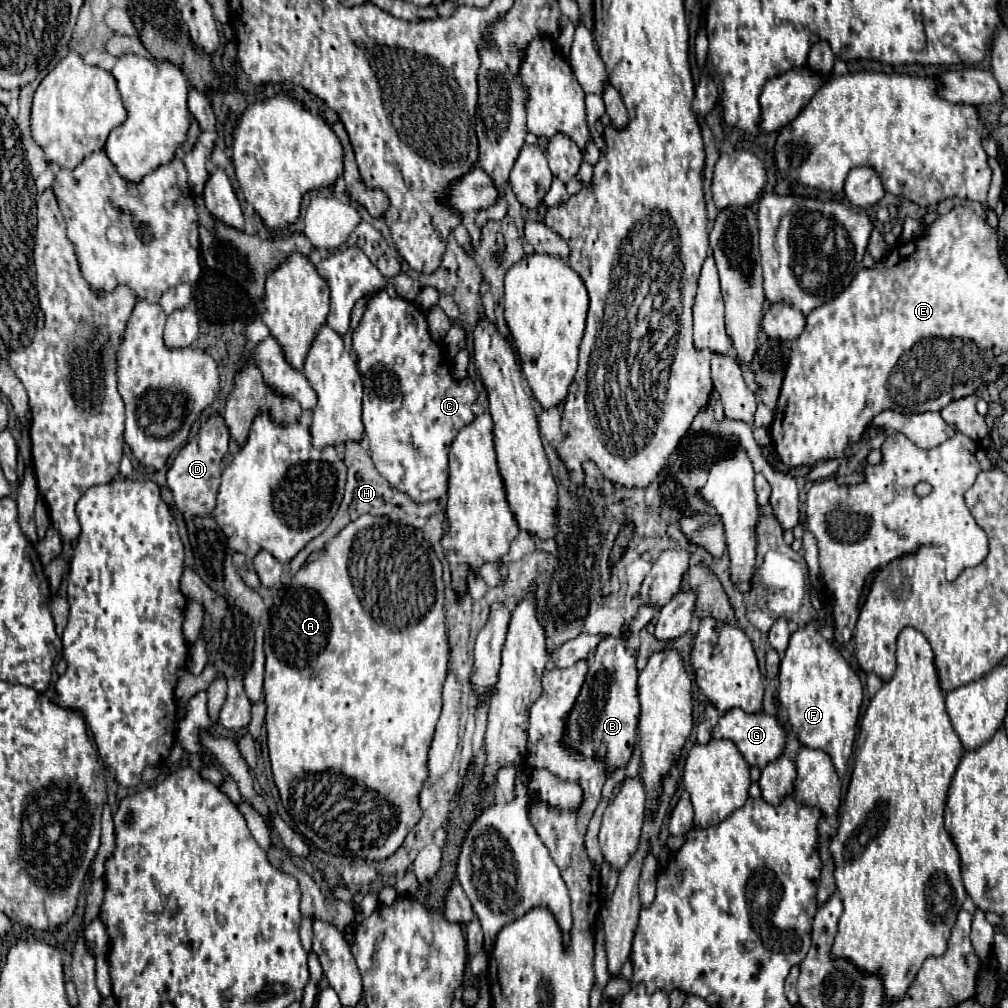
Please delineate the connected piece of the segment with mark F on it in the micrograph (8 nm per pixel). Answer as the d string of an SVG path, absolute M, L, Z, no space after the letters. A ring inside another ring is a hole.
M814 620L790 636L790 646L780 662L778 700L786 708L800 744L826 750L838 775L844 776L861 717L862 682L832 642L820 636L818 628L820 624Z

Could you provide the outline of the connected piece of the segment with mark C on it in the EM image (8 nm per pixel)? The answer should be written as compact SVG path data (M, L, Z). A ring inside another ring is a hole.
M384 290L370 300L366 314L352 332L352 354L358 358L358 370L366 382L362 424L376 470L394 490L402 490L416 504L444 498L448 490L450 444L458 430L474 420L472 404L478 398L474 382L468 376L460 380L452 376L444 346L428 332L426 314L414 302L400 296L390 298Z

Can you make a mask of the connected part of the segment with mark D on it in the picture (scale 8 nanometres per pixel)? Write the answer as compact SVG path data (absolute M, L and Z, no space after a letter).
M212 414L202 422L196 436L186 446L182 446L172 466L168 468L168 474L166 474L168 488L172 490L174 504L184 514L184 518L212 514L216 506L218 486L220 486L222 460L228 456L228 440L230 440L230 434L224 424L222 414Z

